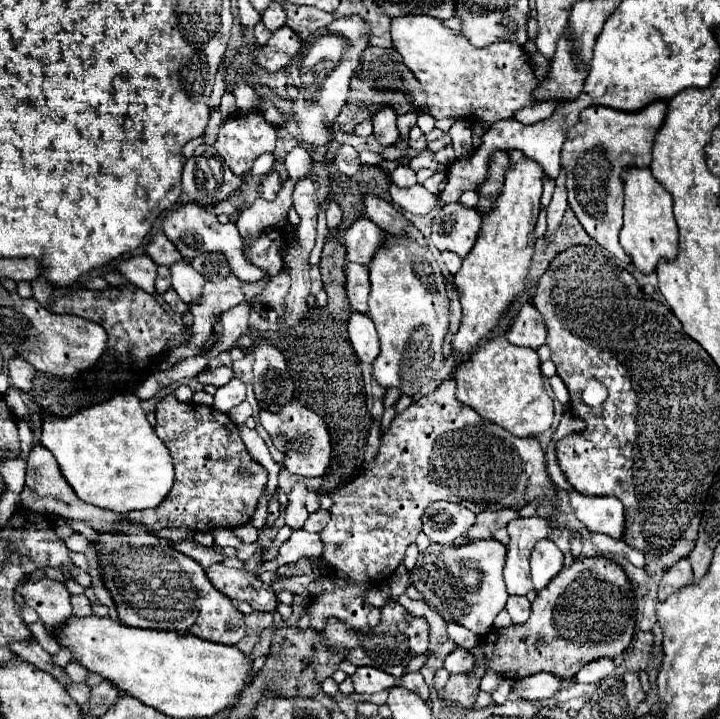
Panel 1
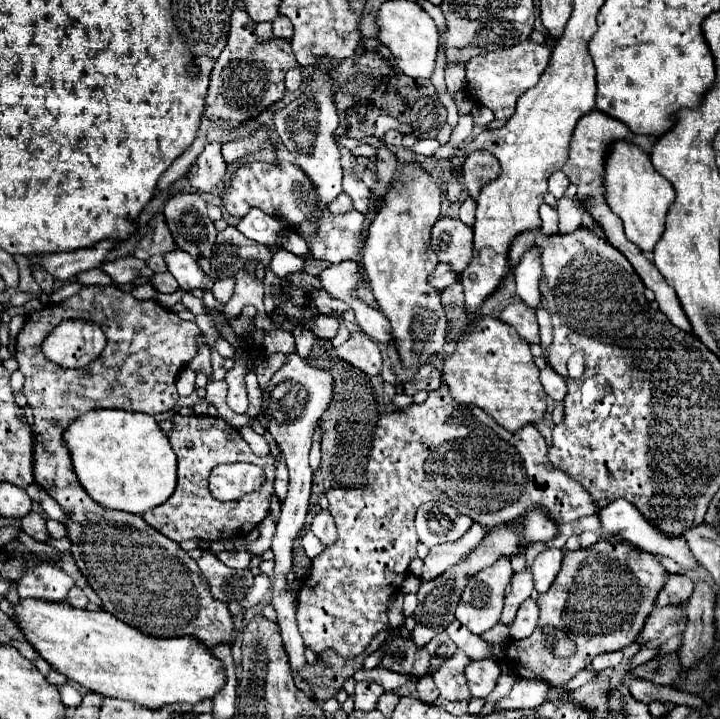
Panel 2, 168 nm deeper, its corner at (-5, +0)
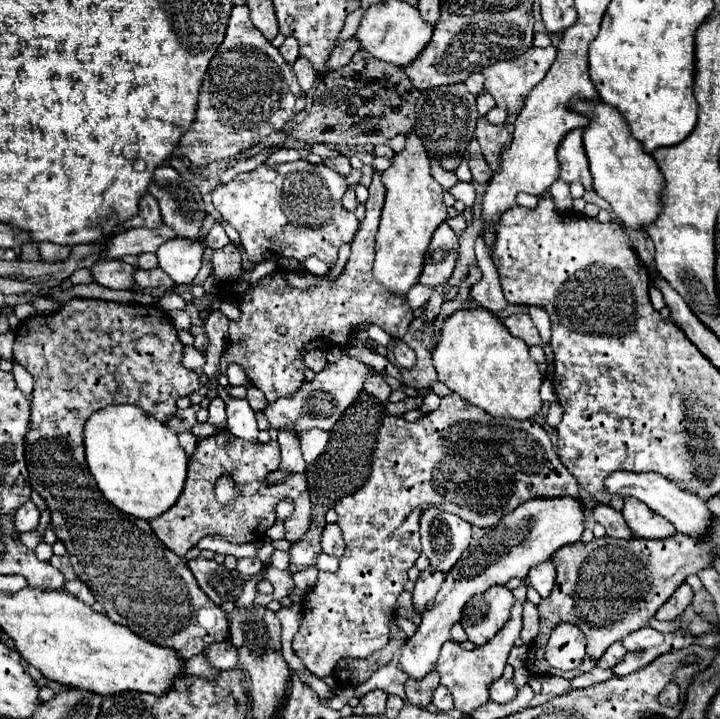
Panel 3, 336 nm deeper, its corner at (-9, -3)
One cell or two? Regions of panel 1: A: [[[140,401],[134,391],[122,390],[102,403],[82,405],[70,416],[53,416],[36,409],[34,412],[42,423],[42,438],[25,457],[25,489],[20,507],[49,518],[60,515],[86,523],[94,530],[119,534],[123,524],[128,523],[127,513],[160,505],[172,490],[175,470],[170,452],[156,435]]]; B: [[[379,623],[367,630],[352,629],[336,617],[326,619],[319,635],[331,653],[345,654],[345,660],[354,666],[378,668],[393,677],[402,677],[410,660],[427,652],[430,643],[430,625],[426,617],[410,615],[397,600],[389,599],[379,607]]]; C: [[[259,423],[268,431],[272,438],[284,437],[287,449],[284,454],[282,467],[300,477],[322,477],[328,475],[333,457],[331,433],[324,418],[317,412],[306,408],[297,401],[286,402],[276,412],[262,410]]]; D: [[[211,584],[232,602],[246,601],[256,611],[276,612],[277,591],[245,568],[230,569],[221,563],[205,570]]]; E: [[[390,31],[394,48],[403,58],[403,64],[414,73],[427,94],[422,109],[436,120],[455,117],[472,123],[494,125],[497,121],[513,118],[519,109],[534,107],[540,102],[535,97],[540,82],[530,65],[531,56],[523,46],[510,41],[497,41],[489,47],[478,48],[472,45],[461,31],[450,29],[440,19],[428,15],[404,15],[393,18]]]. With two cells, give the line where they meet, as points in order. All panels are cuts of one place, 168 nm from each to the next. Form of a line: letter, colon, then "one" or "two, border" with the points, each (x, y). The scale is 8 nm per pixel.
A: two, border (40, 442), (50, 451), (63, 478), (81, 500), (104, 509), (120, 512), (124, 516)
B: one
C: one
D: one
E: one

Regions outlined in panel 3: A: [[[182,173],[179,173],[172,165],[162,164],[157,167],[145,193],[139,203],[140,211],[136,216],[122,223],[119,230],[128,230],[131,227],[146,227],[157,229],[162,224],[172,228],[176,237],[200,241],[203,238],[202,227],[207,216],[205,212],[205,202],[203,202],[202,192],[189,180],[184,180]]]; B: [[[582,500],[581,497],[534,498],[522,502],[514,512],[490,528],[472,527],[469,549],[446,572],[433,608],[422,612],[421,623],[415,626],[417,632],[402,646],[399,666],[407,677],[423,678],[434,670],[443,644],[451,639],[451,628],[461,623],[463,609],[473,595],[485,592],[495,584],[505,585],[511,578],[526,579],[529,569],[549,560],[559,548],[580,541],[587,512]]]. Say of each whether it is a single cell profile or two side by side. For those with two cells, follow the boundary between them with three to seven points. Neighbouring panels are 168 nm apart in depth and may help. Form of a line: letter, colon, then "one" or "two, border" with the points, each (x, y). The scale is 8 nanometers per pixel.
A: two, border (148, 193), (151, 193), (158, 202), (163, 223)
B: one

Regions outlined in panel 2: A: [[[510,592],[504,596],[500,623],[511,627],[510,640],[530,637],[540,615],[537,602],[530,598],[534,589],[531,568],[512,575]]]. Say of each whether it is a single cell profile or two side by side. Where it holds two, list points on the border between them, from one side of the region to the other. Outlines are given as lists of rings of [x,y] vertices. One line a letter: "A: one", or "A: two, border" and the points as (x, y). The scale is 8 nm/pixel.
A: two, border (530, 598), (527, 598), (518, 607), (511, 626)

